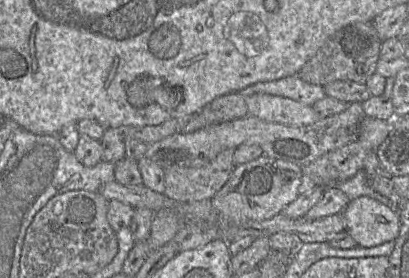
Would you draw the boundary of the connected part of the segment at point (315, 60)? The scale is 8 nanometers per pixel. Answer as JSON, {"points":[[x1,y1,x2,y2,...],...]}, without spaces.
{"points":[[372,21,352,23,330,37,304,64,296,76,307,83,320,86,338,80,351,80,366,84,368,78,376,72,381,45,382,41]]}

